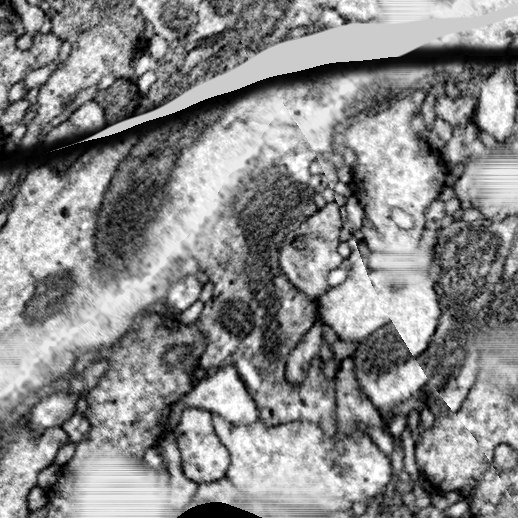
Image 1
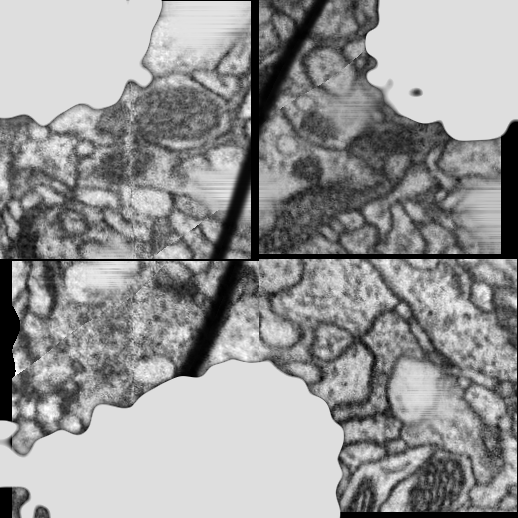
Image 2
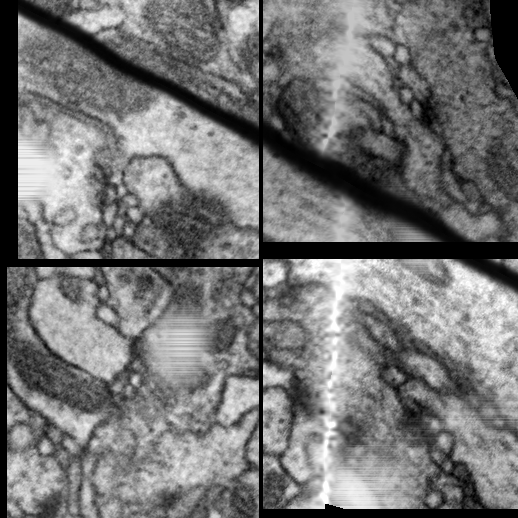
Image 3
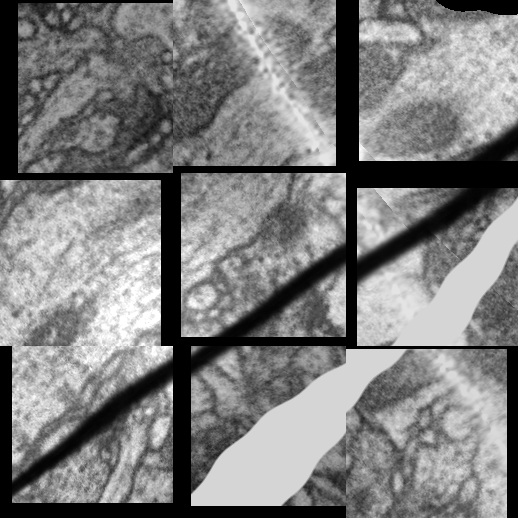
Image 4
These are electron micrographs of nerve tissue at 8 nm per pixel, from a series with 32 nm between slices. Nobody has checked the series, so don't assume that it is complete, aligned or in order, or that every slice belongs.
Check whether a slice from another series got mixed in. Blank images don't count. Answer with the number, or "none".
2

